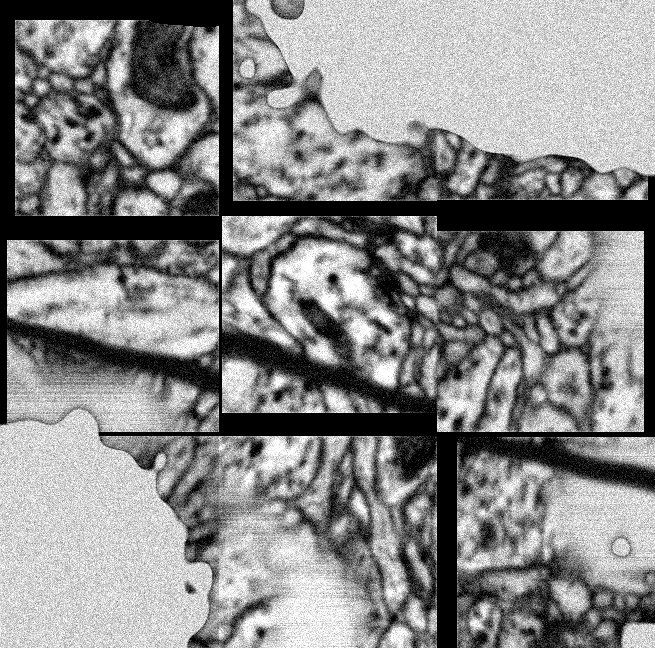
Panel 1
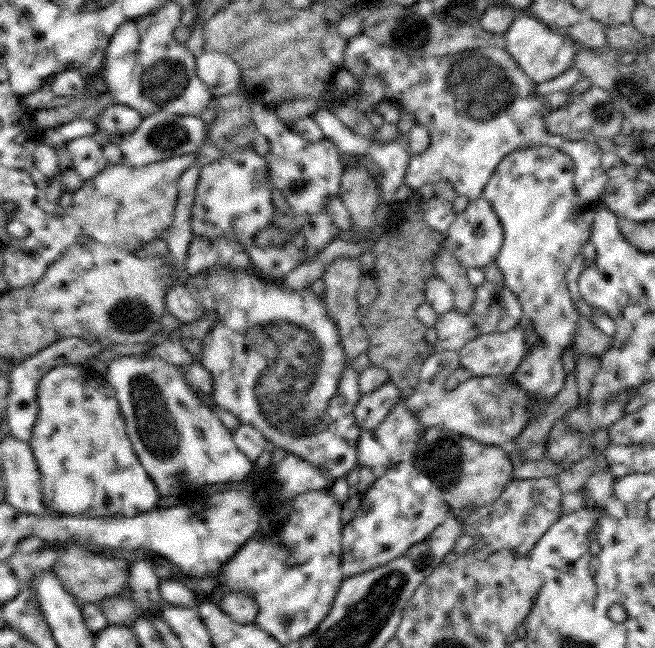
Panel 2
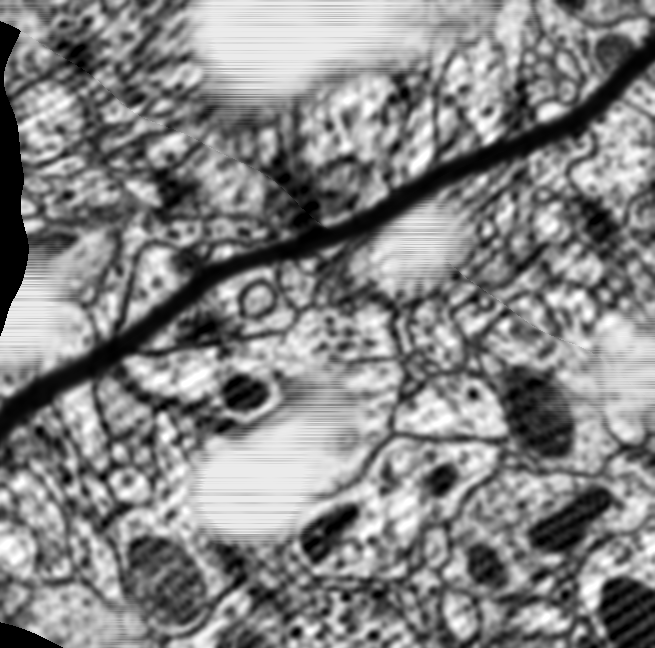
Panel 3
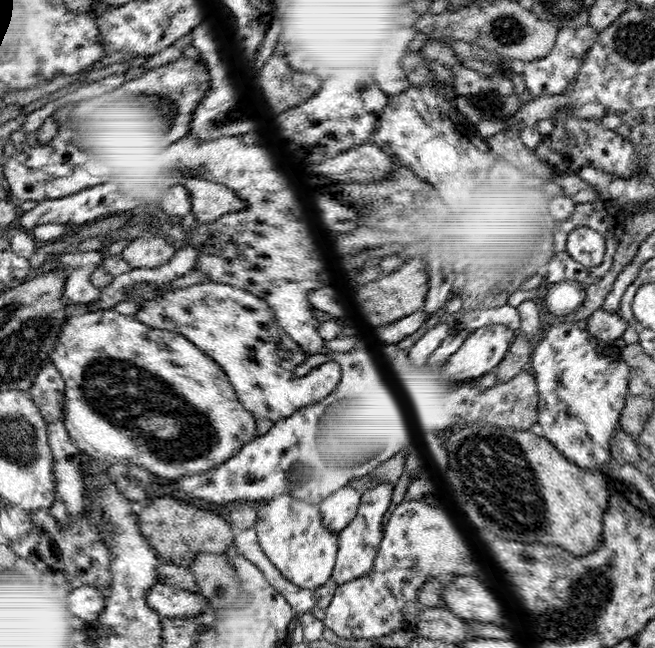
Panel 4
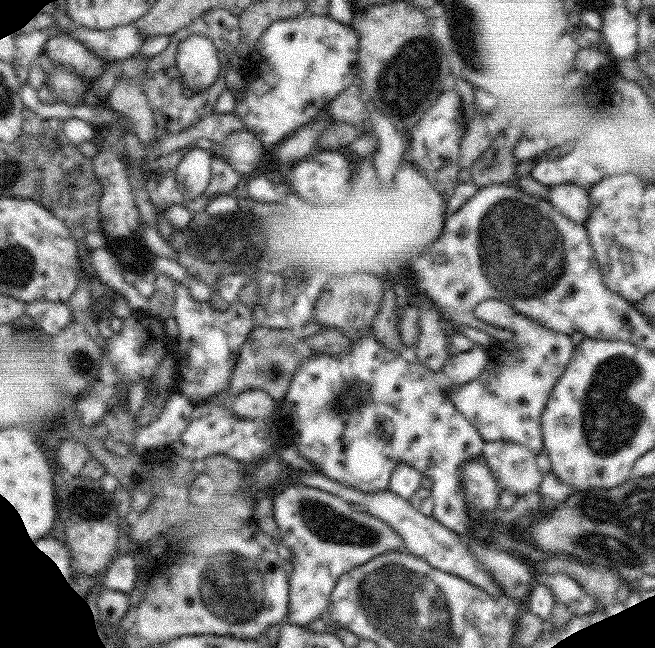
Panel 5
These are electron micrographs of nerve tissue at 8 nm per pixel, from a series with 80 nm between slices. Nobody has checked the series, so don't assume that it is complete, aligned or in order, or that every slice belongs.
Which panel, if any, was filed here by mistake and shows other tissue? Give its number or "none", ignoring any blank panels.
1

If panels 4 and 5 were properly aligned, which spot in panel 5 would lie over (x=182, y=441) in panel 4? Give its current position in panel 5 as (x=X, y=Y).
(x=631, y=373)

